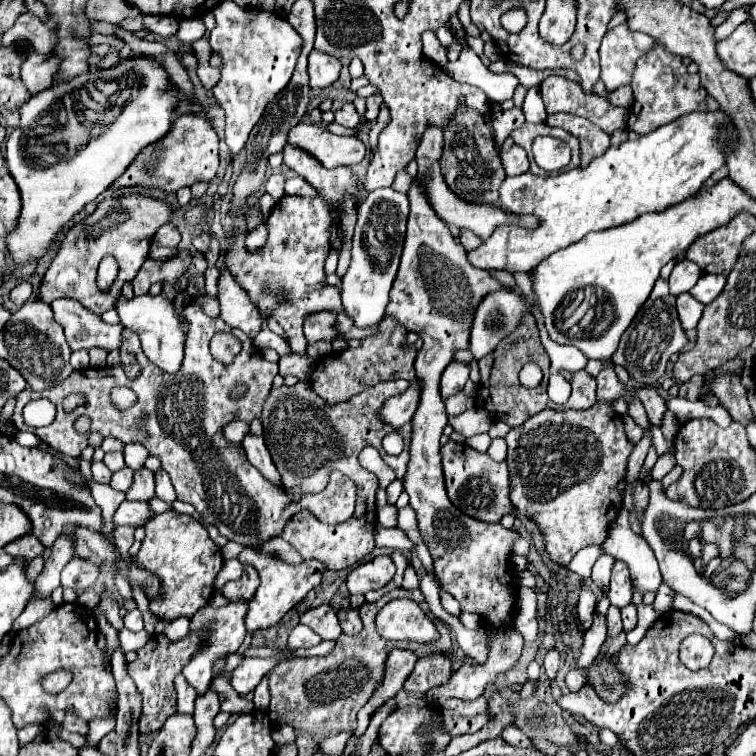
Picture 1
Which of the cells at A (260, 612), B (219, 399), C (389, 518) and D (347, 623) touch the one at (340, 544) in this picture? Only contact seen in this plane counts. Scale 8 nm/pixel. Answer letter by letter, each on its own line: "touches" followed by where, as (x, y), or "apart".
A: touches (317, 560)
B: touches (333, 523)
C: touches (376, 516)
D: apart

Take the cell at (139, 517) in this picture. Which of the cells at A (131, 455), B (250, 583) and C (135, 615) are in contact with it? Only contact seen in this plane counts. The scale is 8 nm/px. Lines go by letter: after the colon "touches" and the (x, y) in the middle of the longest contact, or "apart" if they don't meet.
A: apart
B: apart
C: apart

